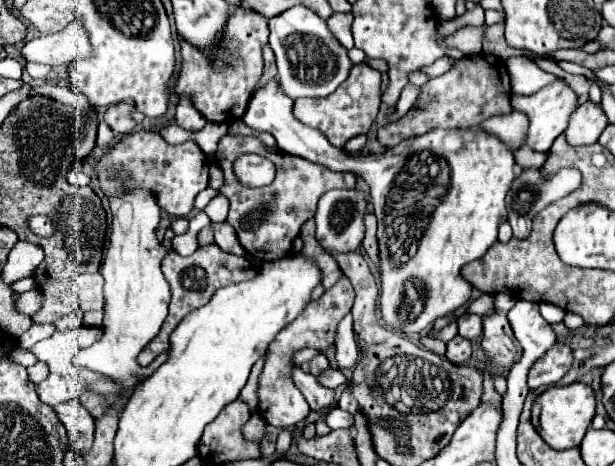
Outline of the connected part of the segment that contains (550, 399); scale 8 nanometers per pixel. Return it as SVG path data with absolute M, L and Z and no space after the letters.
M573 382L569 386L553 386L535 400L533 420L543 440L555 450L579 446L587 428L591 426L593 416L595 416L595 390L583 382Z

